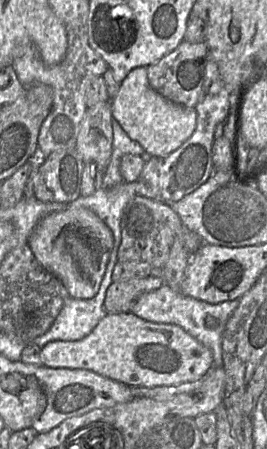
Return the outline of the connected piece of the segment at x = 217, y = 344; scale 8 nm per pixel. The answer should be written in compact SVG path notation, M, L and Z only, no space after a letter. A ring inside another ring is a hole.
M166 283L158 290L142 294L133 304L130 313L152 323L172 324L181 327L185 332L207 347L213 355L212 367L222 367L222 334L226 323L239 305L240 299L225 301L218 304L210 304L180 292L175 292ZM208 315L218 320L217 327L211 329L205 325Z

